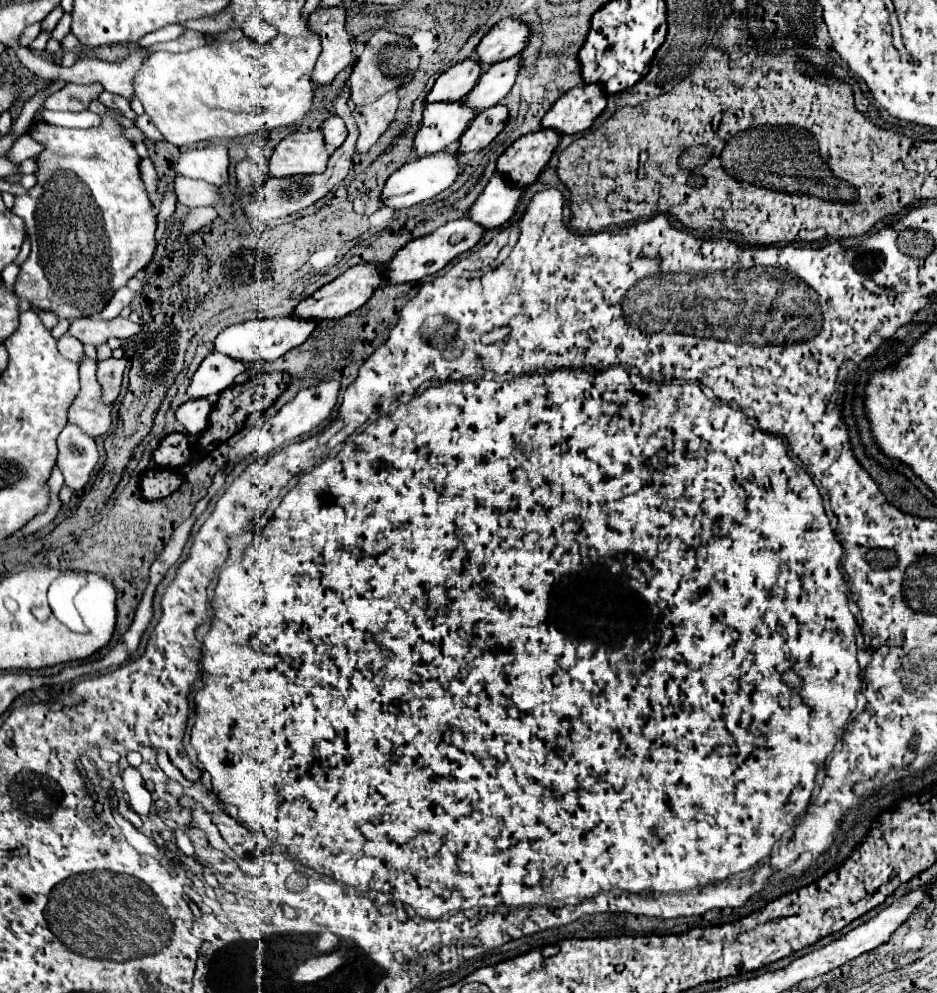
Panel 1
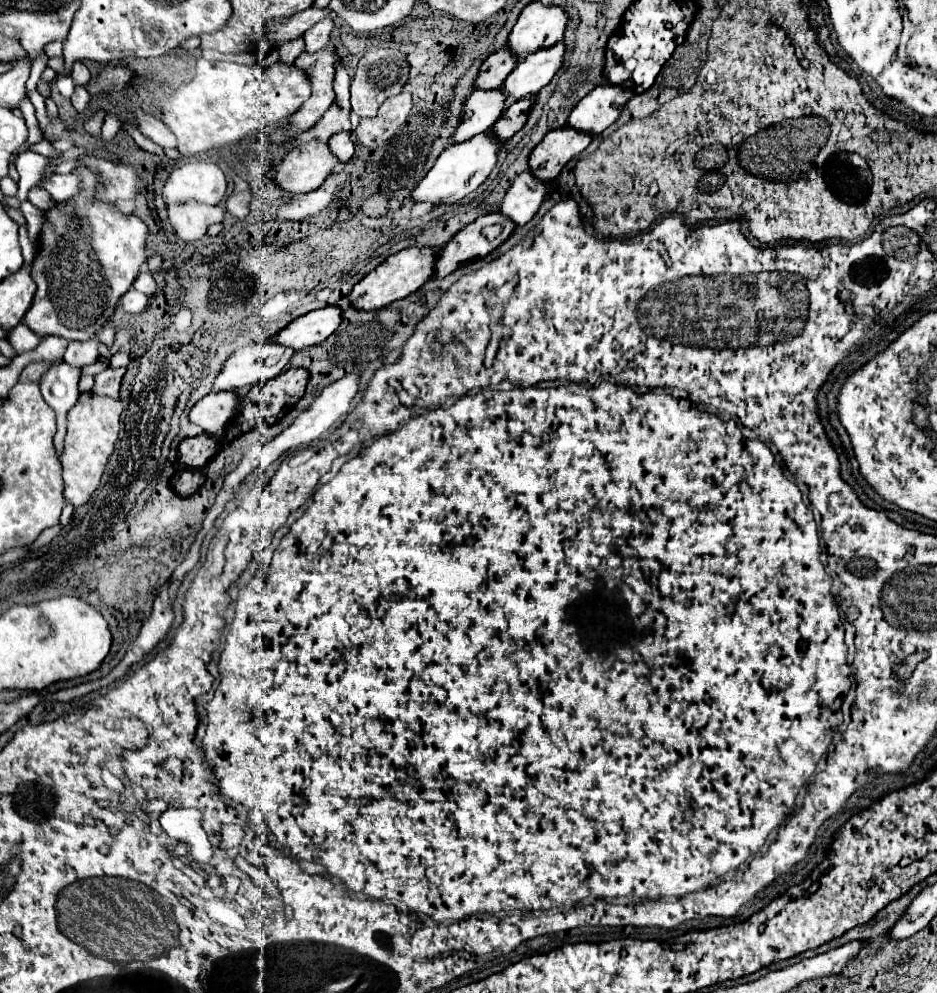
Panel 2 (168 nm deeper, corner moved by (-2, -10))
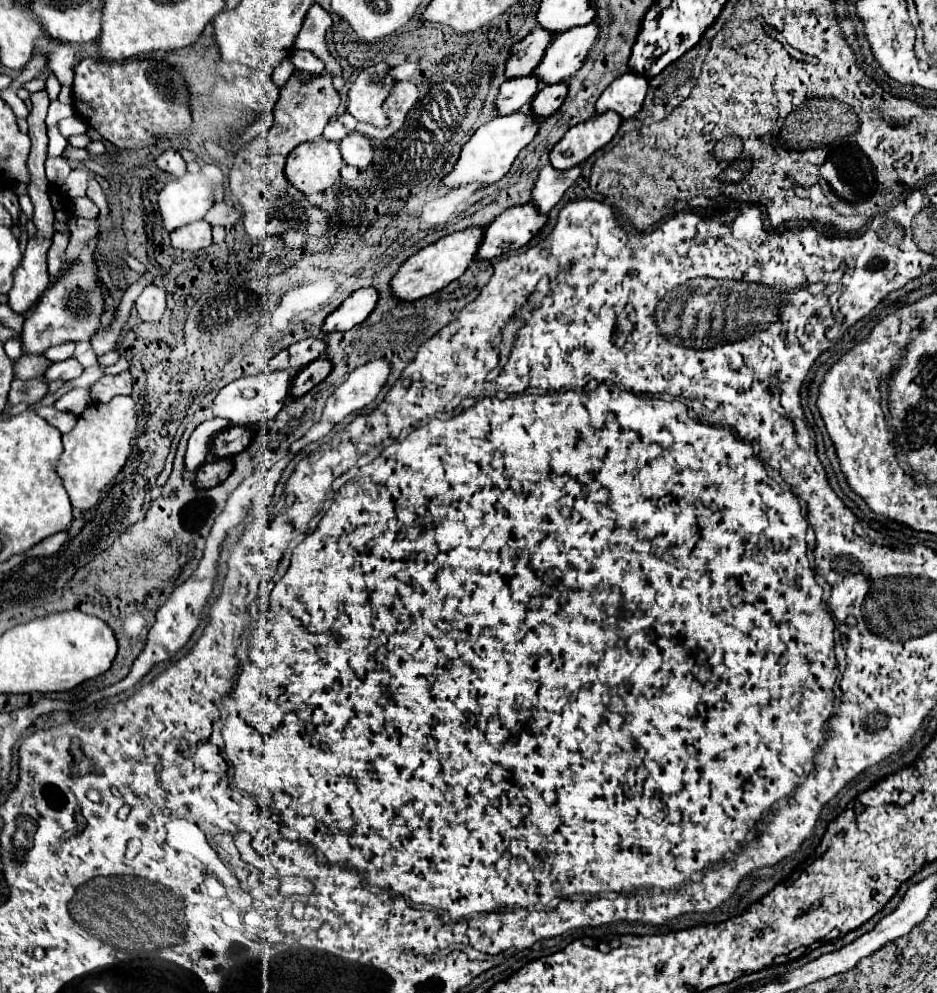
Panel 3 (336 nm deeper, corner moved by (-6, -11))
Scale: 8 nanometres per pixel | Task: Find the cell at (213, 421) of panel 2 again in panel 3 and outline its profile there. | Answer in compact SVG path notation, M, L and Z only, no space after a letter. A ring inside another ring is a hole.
M266 371L252 377L242 377L228 383L216 395L212 411L216 417L226 417L232 425L244 425L244 427L252 427L254 423L274 421L274 417L290 397L290 389L292 389L292 375L288 371Z

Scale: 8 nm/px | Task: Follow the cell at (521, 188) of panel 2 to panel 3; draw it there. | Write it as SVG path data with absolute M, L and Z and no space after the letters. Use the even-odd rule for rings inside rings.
M546 165L540 175L538 181L534 185L532 191L532 201L538 203L538 207L542 209L542 213L548 213L566 193L566 189L580 177L580 165L558 171L552 165Z

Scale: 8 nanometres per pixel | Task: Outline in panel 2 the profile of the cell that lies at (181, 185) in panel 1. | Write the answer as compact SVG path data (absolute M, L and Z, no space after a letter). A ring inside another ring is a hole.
M188 200L182 204L168 204L168 216L176 234L184 242L194 242L206 234L206 228L214 222L224 222L224 206L202 204Z

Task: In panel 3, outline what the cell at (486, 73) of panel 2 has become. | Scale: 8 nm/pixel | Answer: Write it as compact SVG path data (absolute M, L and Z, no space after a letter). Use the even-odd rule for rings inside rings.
M538 27L524 41L514 45L512 55L506 63L506 77L514 79L514 77L530 75L538 67L538 63L542 61L544 51L554 41L554 37L556 37L556 33Z

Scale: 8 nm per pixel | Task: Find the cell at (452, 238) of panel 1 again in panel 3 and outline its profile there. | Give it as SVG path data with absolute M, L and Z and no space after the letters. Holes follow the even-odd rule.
M530 201L526 205L510 207L496 217L492 225L484 231L482 247L478 249L476 259L494 259L508 251L524 247L538 231L546 225L548 215L540 213L538 207Z

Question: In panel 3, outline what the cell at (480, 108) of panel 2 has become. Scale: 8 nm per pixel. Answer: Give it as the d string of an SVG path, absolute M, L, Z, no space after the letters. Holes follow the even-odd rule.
M526 75L526 77L518 77L518 79L508 79L500 89L500 95L496 99L496 109L500 115L514 113L524 103L532 101L532 97L538 91L540 91L540 77Z

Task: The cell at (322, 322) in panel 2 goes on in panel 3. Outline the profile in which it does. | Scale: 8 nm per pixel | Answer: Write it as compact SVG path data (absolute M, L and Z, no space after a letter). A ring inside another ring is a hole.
M374 287L354 291L330 317L326 317L326 331L346 331L360 325L376 307L378 291Z

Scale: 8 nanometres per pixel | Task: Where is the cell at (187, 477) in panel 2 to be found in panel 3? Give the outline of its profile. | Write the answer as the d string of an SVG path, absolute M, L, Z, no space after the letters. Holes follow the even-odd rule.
M218 459L218 461L210 461L206 465L202 465L198 469L198 477L196 477L196 485L200 485L202 489L214 487L218 483L222 483L232 471L232 459Z

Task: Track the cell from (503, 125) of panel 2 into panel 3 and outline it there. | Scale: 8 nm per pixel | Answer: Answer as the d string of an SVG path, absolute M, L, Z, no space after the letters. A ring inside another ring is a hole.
M560 81L560 83L546 85L546 87L542 87L542 91L536 93L532 109L540 117L550 117L552 113L556 113L560 109L560 105L564 103L566 95L568 95L568 83Z

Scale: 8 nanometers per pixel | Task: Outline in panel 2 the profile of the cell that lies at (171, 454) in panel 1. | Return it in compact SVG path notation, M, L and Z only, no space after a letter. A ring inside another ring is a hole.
M200 434L194 438L184 438L178 446L178 462L192 470L200 470L214 458L218 450L220 444L212 436Z

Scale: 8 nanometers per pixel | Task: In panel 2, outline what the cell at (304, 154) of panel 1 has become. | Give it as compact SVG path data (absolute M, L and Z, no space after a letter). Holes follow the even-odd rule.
M310 140L294 148L274 172L276 184L292 194L310 192L322 186L326 176L334 170L338 158L330 152L328 144Z

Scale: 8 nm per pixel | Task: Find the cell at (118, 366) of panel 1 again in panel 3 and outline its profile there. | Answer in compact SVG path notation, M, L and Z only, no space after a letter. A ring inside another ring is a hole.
M128 371L118 375L104 375L90 387L92 401L108 403L116 395L130 395L132 393L132 377Z

